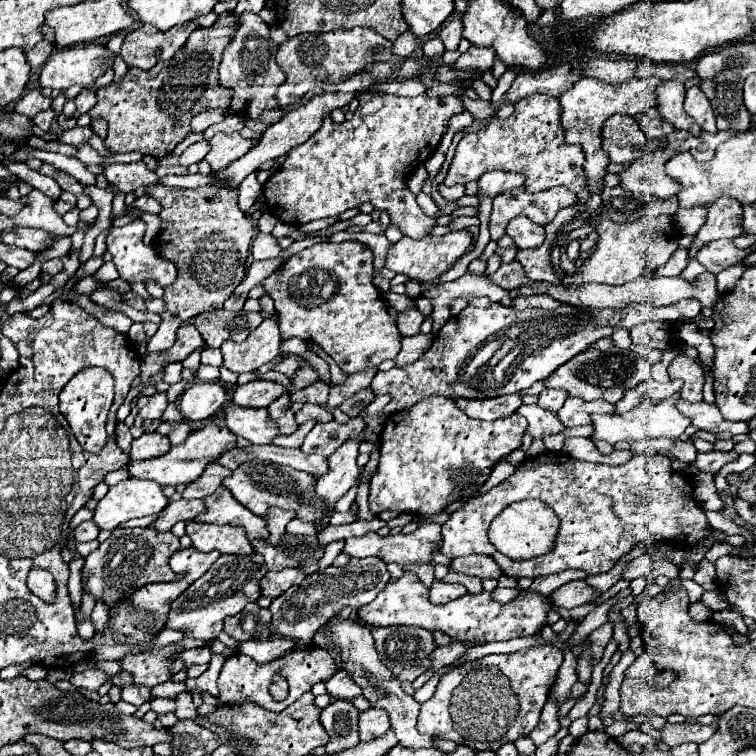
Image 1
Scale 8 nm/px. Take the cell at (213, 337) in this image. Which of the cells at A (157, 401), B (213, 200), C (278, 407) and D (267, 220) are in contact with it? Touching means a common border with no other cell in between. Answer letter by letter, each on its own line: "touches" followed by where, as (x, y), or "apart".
A: apart
B: touches (205, 311)
C: apart
D: apart

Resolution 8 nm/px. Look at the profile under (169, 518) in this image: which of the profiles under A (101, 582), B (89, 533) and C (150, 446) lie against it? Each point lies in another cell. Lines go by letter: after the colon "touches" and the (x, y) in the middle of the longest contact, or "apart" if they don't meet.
A: touches (158, 531)
B: apart
C: apart

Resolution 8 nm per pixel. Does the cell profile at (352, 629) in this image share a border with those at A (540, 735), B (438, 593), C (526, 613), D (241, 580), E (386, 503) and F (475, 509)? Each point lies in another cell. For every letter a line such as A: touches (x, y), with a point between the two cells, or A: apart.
A: apart
B: apart
C: touches (362, 622)
D: apart
E: apart
F: apart

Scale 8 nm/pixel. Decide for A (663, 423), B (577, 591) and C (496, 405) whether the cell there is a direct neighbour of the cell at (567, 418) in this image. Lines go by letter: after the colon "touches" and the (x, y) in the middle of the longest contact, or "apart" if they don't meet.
A: touches (600, 414)
B: apart
C: apart

